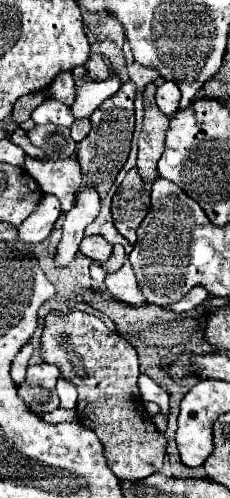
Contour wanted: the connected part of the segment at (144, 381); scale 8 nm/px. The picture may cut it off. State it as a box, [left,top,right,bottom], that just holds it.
[139,375,169,415]

